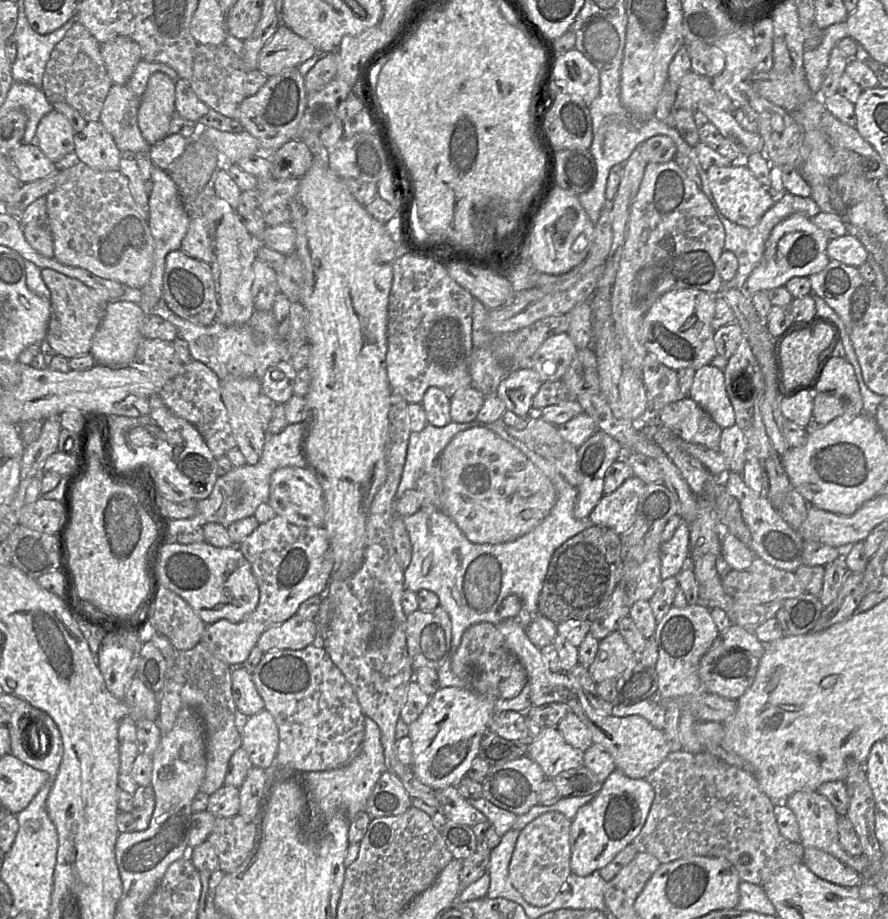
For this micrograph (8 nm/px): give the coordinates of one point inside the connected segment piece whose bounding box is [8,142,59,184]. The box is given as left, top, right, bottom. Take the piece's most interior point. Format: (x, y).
(32, 163)

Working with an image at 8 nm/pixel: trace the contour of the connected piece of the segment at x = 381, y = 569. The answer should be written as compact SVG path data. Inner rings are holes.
M392 392L386 444L387 475L372 501L367 517L364 559L359 568L346 579L330 580L326 589L326 598L330 601L330 622L319 644L352 686L365 716L379 726L387 770L400 780L411 798L419 798L439 811L440 802L436 792L423 784L411 766L398 759L396 752L396 724L407 698L408 686L414 679L406 640L407 615L401 603L405 589L404 569L395 551L392 534L396 491L412 433L407 424L408 404L403 397Z

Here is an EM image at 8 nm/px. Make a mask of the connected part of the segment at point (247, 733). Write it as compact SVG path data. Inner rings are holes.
M263 710L249 716L240 732L241 747L248 753L254 767L269 769L274 765L279 746L279 731L270 712Z

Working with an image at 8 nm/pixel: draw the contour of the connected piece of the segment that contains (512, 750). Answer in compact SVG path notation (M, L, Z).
M487 730L481 739L478 757L490 765L500 765L527 756L527 751L526 742L507 740L497 733Z

